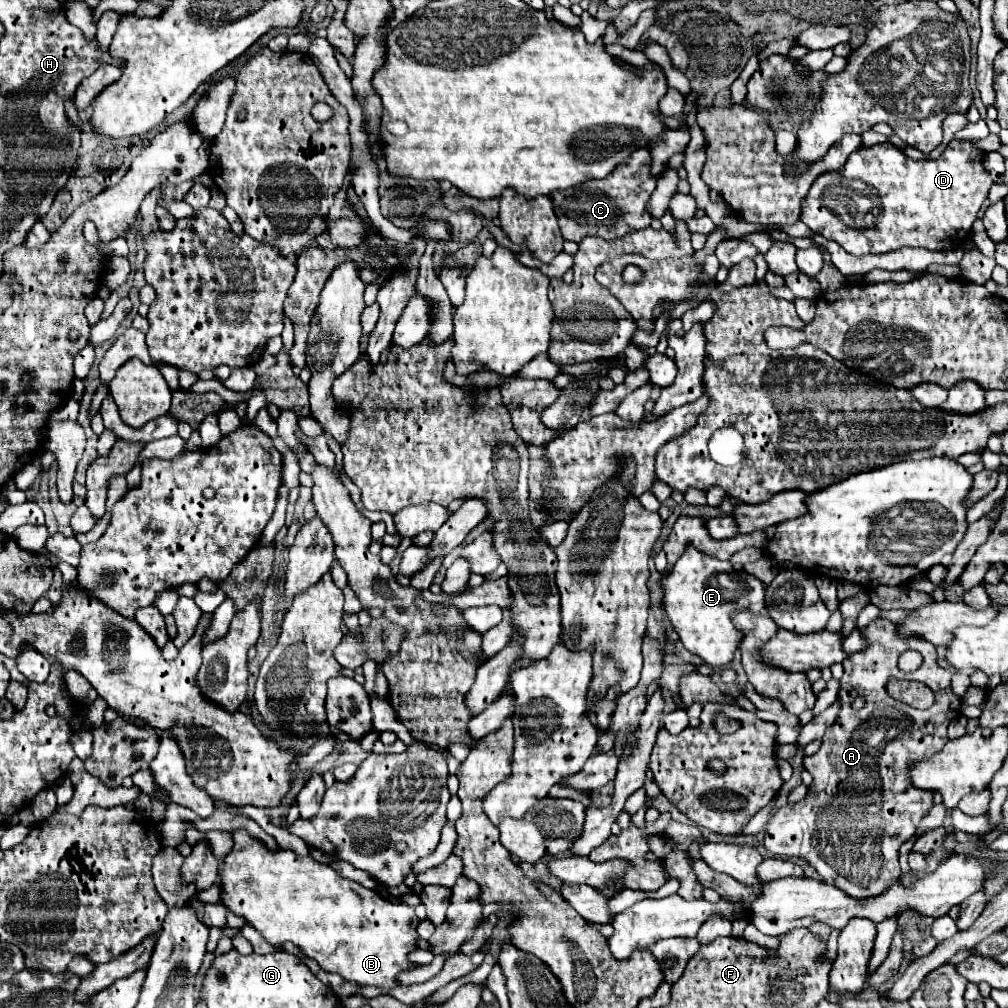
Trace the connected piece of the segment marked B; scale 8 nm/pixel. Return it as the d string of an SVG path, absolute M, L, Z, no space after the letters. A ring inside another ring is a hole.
M235 831L233 841L233 851L225 857L223 869L219 871L223 905L229 907L235 915L245 917L247 923L253 925L271 945L291 941L301 947L307 957L315 959L321 969L339 973L343 979L357 985L373 985L381 989L393 989L401 985L397 979L399 973L419 967L407 959L409 953L417 949L419 937L419 919L411 907L391 903L377 891L341 877L329 865L317 863L315 859L295 859L291 851L271 853L247 831Z

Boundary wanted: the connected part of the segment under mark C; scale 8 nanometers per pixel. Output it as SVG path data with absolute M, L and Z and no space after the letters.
M637 149L631 159L627 159L627 163L621 163L611 175L607 175L605 179L599 181L587 181L581 183L579 187L567 189L567 191L557 191L553 193L553 203L555 203L555 215L559 219L559 227L565 239L577 241L581 243L583 237L587 235L597 235L603 237L605 241L613 241L613 239L621 239L633 231L641 231L645 227L651 225L651 213L647 211L647 203L651 199L651 193L655 191L655 185L659 181L661 175L651 175L651 153L647 149Z

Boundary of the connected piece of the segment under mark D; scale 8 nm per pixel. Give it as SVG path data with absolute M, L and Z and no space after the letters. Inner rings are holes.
M951 141L937 159L929 161L909 159L899 147L881 143L861 147L849 155L841 171L821 175L807 193L807 205L801 211L801 221L815 233L825 239L833 239L847 253L857 257L887 253L901 247L923 247L929 251L957 249L971 233L971 225L977 219L991 185L993 181L983 167L983 153L973 149L969 141ZM833 177L837 179L837 193L863 195L843 195L843 207L839 203L833 207ZM875 205L881 205L879 215L857 215L863 209L865 213L871 207L875 209Z

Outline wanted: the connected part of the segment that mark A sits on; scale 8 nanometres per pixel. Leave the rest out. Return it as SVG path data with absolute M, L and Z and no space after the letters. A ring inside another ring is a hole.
M877 617L875 621L871 621L863 629L863 635L869 641L867 649L853 653L851 659L843 663L845 673L841 677L841 691L839 691L839 701L841 701L839 719L827 729L827 735L823 735L821 749L815 755L805 757L803 761L805 769L813 775L813 785L809 787L809 795L803 801L777 809L765 827L765 841L763 841L767 851L771 851L773 855L781 855L781 857L795 855L795 857L807 859L817 869L817 873L821 875L825 883L861 901L885 893L893 883L899 881L899 875L901 875L899 847L915 835L917 825L933 807L933 793L911 787L909 765L919 759L939 753L949 741L947 725L951 721L951 713L953 713L953 719L959 717L961 713L961 699L953 695L951 691L951 671L939 667L937 651L933 643L925 641L923 637L903 639L895 623L883 617ZM909 649L915 649L923 655L923 665L913 673L905 673L897 667L899 655ZM891 677L917 679L925 683L933 693L937 693L935 703L929 709L919 711L915 707L909 707L901 701L887 697L885 685ZM857 697L865 699L865 707L861 709L851 707L851 703Z

